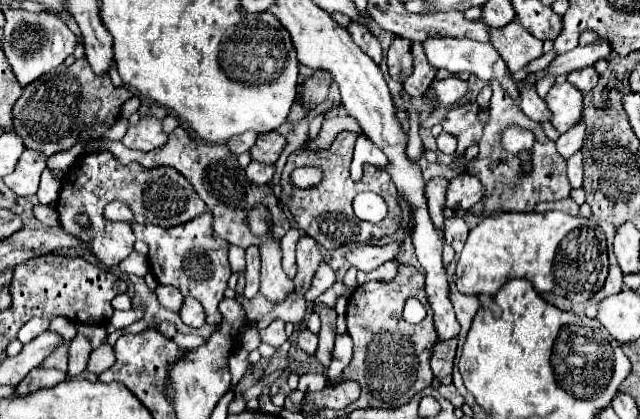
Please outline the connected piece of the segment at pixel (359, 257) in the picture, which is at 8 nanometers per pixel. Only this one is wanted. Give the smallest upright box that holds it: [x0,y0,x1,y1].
[346,242,402,272]

